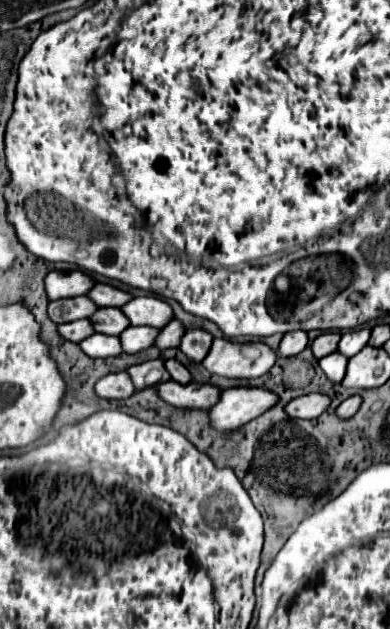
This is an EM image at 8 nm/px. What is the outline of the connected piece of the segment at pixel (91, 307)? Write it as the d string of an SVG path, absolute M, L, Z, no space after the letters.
M75 296L75 298L61 298L55 302L49 302L47 314L55 324L73 322L79 318L89 318L97 306L87 296Z

